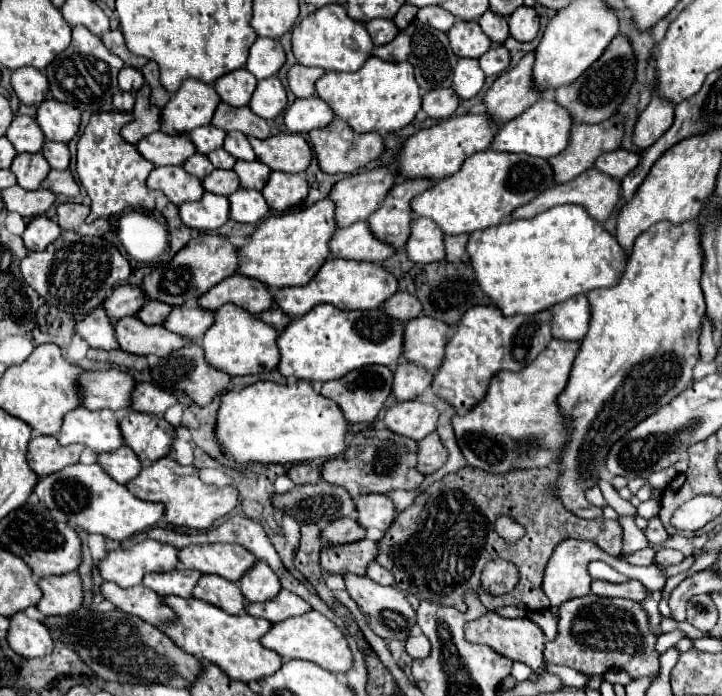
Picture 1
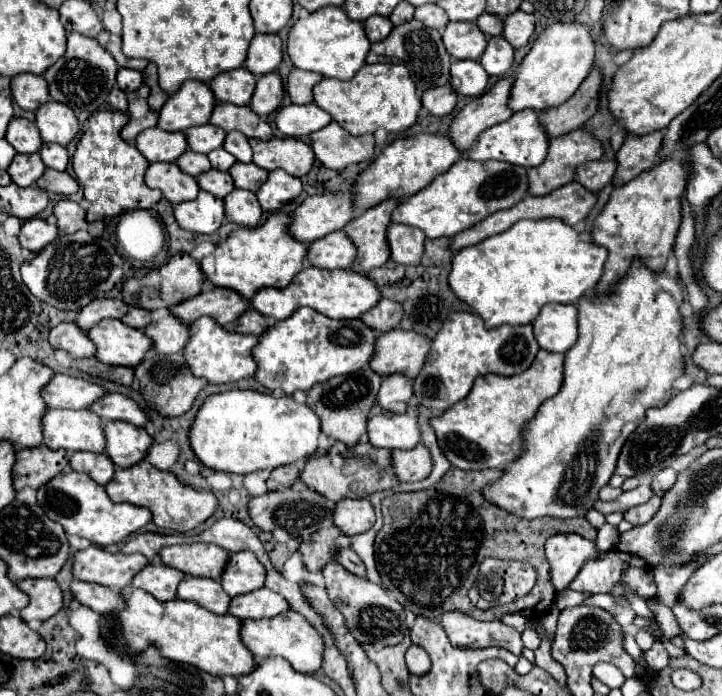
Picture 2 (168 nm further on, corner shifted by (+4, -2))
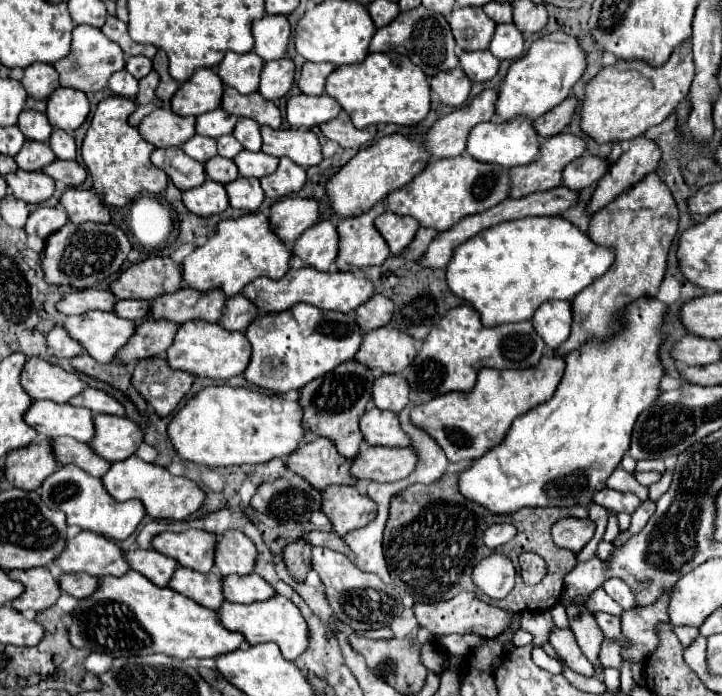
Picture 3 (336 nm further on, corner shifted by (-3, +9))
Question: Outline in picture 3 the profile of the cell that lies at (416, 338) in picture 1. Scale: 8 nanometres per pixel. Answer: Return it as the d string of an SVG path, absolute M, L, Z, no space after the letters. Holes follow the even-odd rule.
M386 325L364 335L356 361L362 361L376 373L402 373L410 367L416 353L418 347L414 337Z

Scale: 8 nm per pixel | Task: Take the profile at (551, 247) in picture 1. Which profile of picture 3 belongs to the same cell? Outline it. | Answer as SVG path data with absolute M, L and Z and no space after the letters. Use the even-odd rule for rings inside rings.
M524 217L490 227L462 243L446 265L452 293L470 301L486 327L528 321L550 299L574 299L614 263L614 249L594 245L564 217Z

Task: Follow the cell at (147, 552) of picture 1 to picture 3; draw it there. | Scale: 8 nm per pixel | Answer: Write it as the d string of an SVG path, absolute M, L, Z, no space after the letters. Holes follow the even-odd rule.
M82 531L74 539L68 539L58 565L64 573L88 573L96 577L124 575L130 569L124 551L112 539L94 531Z

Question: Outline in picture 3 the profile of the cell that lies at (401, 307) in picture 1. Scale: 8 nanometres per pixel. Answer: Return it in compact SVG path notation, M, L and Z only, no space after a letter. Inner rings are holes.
M376 293L356 309L356 319L364 331L372 331L388 325L392 319L392 313L394 313L394 303L388 297L382 297L380 293Z

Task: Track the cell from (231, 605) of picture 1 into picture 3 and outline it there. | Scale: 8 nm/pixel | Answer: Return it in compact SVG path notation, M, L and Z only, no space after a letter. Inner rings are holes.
M178 567L170 581L170 587L210 609L220 609L226 601L222 593L220 573L198 573L186 567Z

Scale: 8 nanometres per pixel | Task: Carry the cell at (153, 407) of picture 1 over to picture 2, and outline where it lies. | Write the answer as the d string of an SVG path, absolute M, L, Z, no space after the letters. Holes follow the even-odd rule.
M105 394L99 400L95 400L95 404L89 404L87 410L95 412L101 420L121 420L137 428L147 424L147 414L131 398L123 394Z

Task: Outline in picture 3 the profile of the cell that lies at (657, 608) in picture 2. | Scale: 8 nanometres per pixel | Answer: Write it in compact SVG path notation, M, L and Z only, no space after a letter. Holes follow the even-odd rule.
M676 625L674 627L674 633L678 635L678 639L682 641L684 647L688 647L696 637L698 637L698 629L690 627L690 625Z

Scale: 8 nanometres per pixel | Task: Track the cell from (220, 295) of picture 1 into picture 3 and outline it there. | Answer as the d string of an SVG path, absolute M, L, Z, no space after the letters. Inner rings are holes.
M184 287L176 293L154 299L150 309L156 319L168 319L182 325L192 319L218 323L218 317L222 317L222 305L226 305L226 295L220 289L198 293L196 289Z

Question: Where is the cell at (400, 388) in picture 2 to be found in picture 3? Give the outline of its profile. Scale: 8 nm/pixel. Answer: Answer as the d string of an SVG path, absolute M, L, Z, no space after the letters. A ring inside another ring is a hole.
M380 375L374 381L374 391L372 391L372 399L376 403L378 409L390 409L390 411L400 411L408 405L408 381L400 375Z

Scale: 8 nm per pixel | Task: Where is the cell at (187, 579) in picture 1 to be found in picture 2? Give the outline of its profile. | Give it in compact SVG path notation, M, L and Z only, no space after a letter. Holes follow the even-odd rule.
M147 564L141 572L135 574L131 584L135 588L149 592L161 602L167 602L177 596L177 586L179 586L179 580L183 578L185 578L183 572L169 568L165 564Z

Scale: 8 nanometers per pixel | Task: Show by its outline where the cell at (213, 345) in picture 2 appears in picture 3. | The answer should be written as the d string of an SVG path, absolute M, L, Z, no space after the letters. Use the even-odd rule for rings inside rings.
M190 321L180 325L174 343L166 353L166 359L170 361L170 367L184 369L198 377L230 379L246 371L246 365L250 363L250 343L246 341L244 333L230 333L228 329L222 329L222 325L218 323Z

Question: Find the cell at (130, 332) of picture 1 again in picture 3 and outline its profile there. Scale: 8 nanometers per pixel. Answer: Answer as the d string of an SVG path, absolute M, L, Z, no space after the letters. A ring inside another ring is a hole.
M92 311L66 317L62 325L98 363L112 363L118 351L136 333L136 323L118 317L114 311Z

